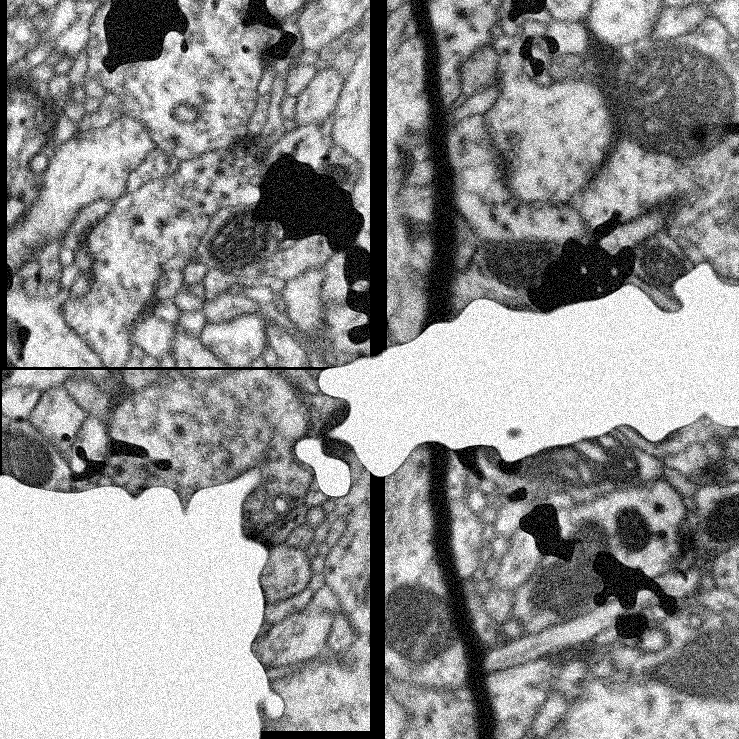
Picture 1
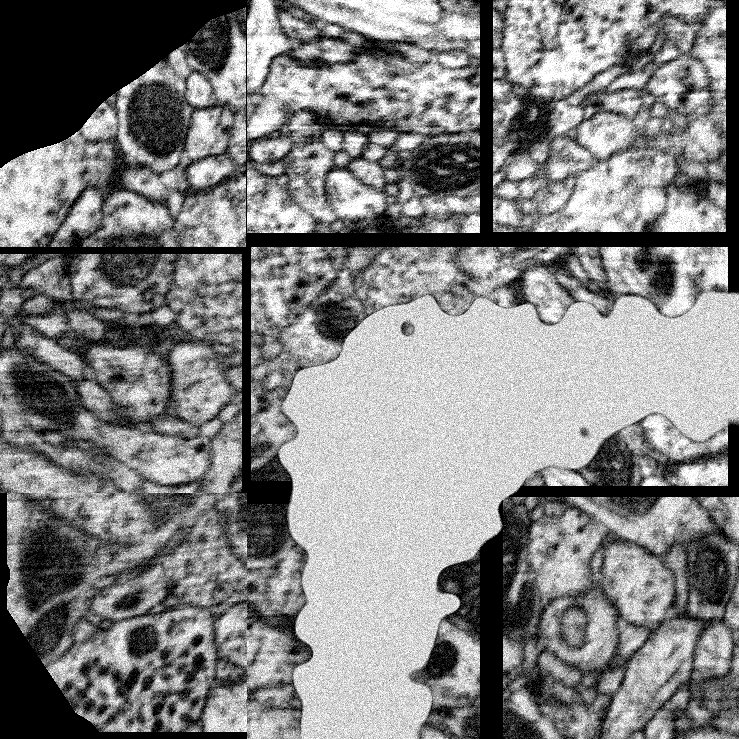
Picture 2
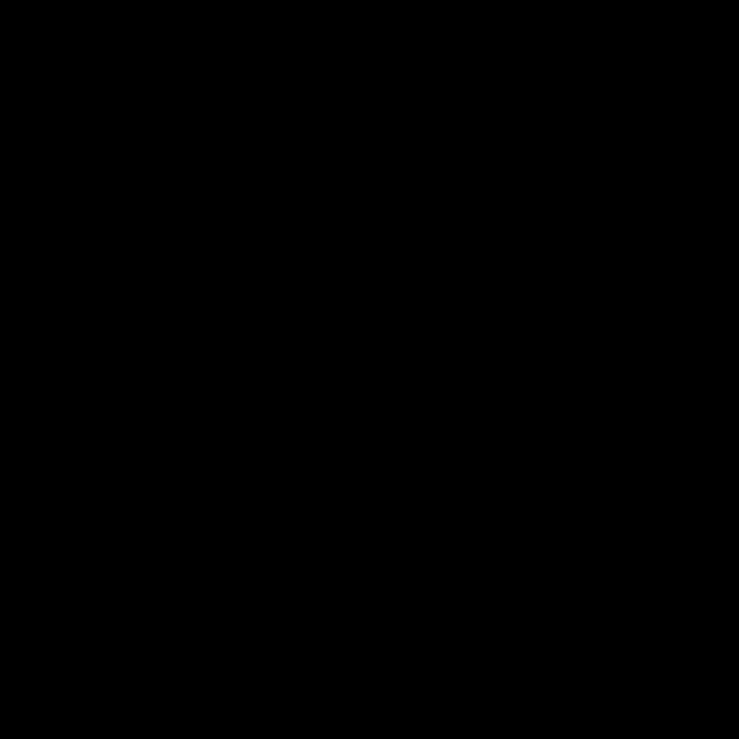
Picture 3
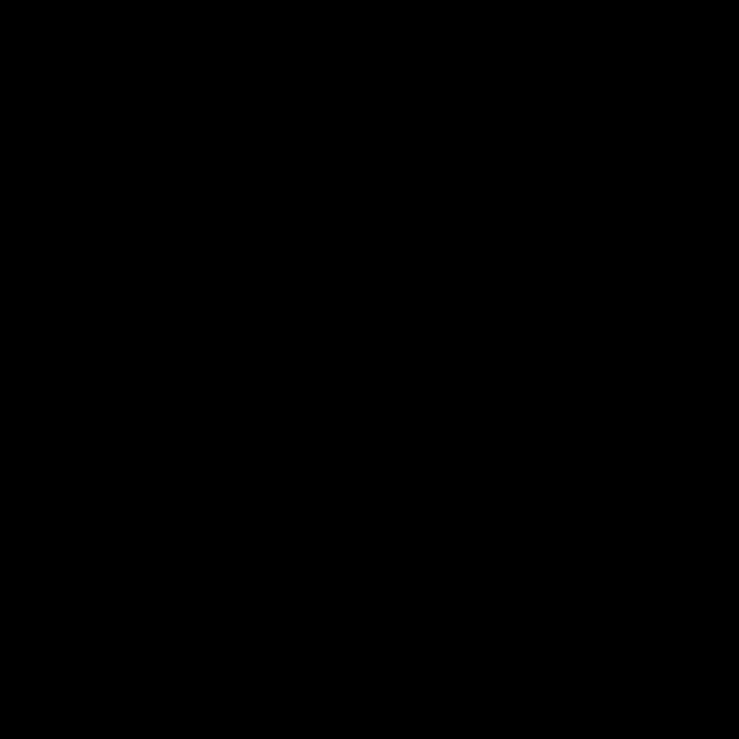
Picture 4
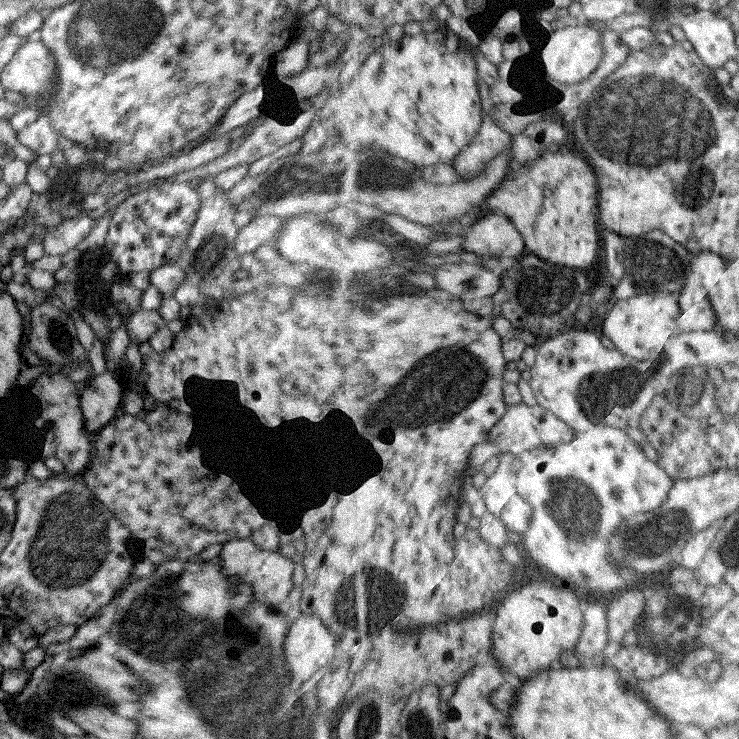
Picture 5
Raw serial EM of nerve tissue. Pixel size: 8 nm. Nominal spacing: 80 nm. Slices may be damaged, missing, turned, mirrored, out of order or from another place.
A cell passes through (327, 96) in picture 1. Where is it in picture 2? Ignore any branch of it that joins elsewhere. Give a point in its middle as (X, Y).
(603, 135)

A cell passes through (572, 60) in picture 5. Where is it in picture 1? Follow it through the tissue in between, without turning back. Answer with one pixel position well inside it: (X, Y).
(622, 17)

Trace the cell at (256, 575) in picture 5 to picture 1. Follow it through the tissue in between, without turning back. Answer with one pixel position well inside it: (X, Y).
(282, 572)

